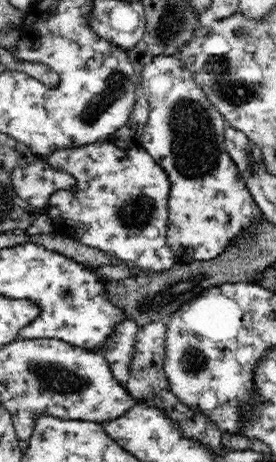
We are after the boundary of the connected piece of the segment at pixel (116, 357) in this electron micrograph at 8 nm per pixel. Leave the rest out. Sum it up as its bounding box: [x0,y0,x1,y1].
[98,321,141,384]

